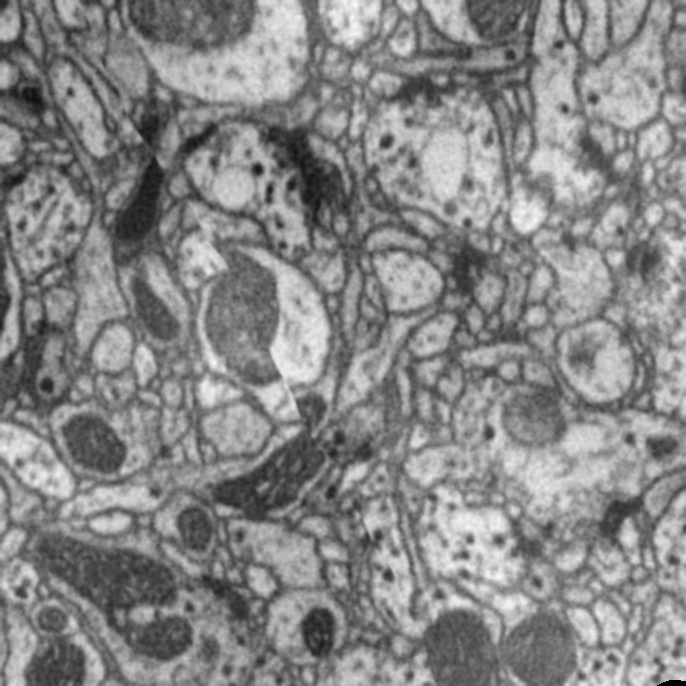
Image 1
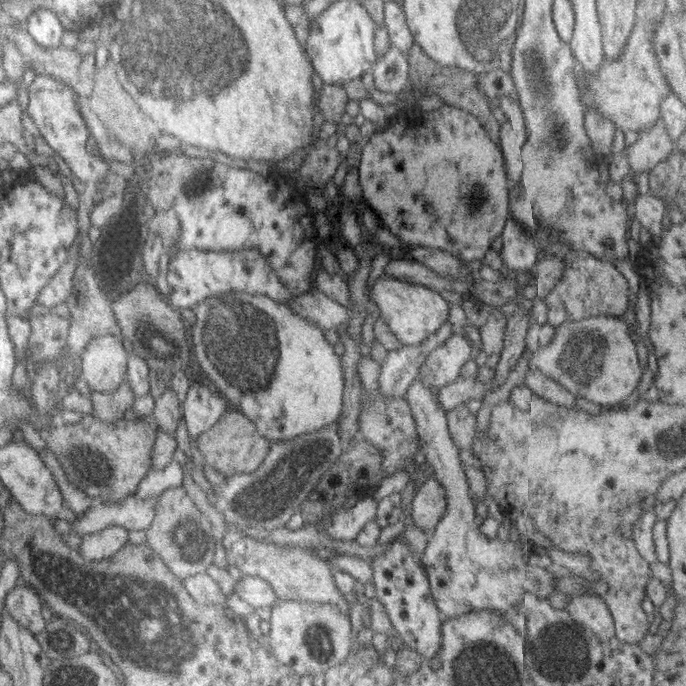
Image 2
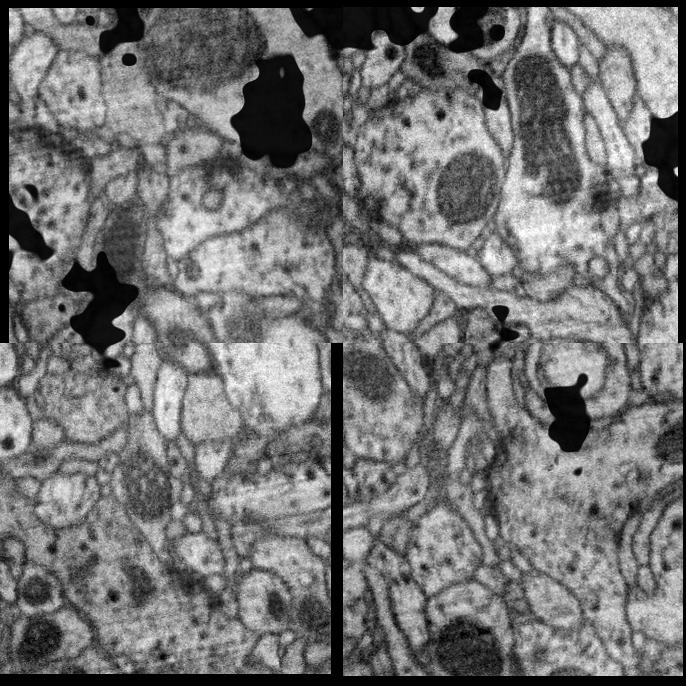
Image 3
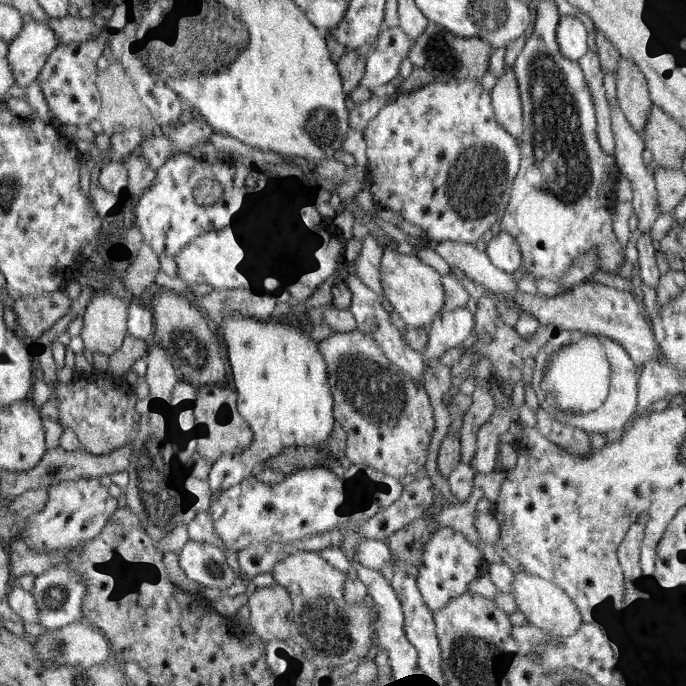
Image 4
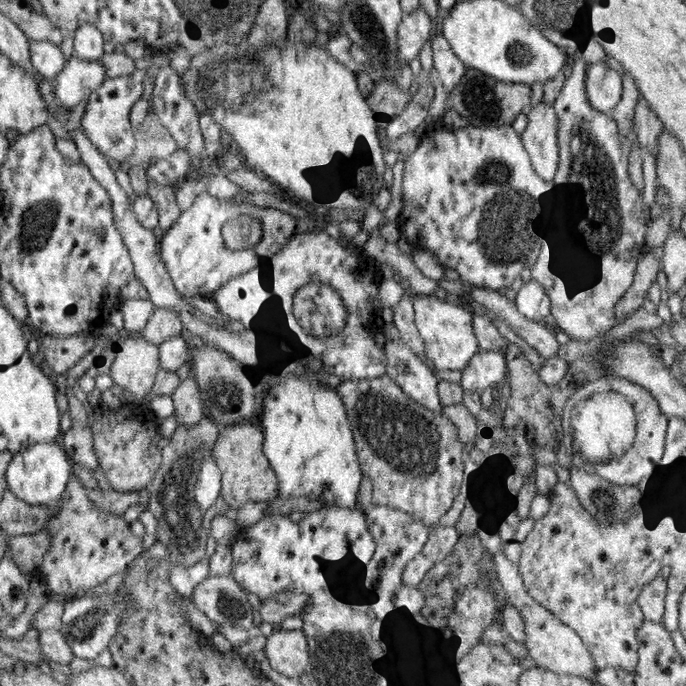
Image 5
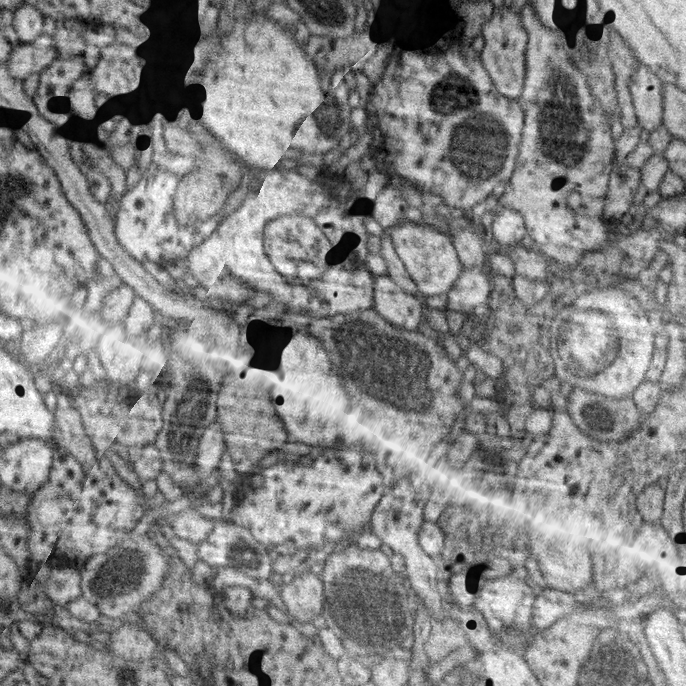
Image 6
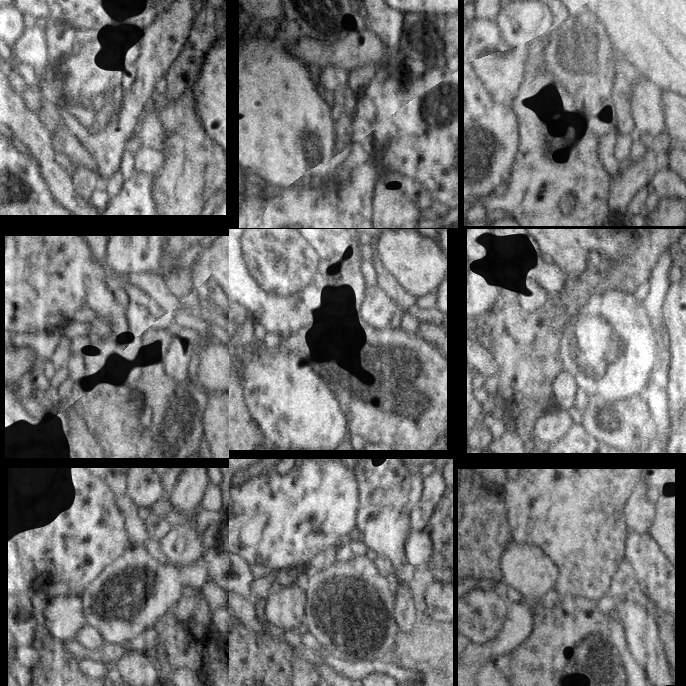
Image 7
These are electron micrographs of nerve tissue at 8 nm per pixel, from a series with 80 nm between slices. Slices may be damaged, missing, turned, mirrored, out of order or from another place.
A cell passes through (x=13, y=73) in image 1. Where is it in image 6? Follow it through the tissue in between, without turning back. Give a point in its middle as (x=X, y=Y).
(x=28, y=58)

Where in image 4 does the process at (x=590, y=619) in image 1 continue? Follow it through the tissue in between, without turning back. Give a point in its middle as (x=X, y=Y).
(x=546, y=606)

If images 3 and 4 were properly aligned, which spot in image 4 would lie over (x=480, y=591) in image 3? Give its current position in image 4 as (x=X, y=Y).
(x=484, y=602)

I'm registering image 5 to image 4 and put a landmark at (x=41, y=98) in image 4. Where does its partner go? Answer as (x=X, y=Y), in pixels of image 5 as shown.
(x=74, y=134)

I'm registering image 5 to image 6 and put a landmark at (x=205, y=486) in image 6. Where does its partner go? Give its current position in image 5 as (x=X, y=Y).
(x=195, y=533)

